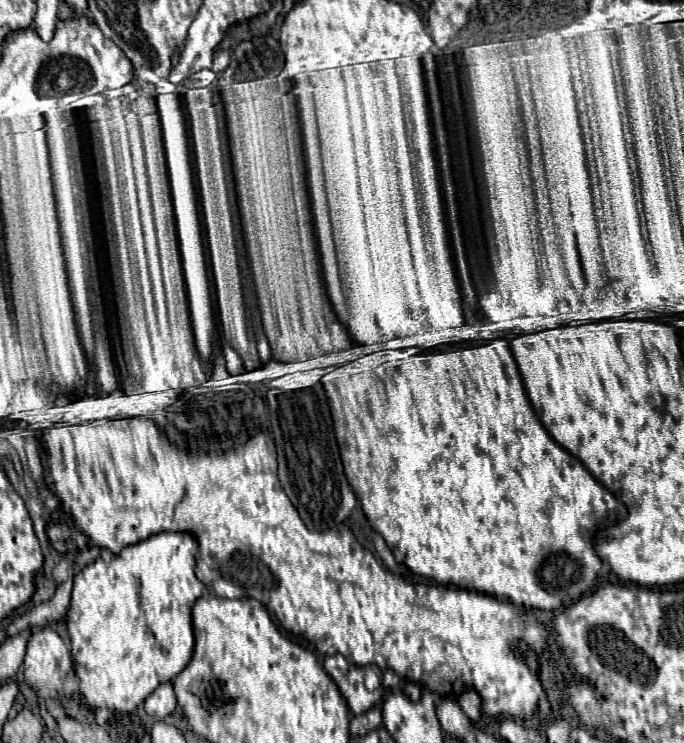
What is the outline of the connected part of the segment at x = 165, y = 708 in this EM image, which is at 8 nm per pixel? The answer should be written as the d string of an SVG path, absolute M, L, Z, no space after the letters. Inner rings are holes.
M164 683L160 685L152 695L146 697L144 701L144 711L156 719L164 719L168 717L170 713L174 713L176 709L176 695L174 695L174 689L170 683Z

